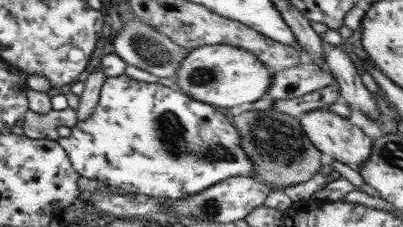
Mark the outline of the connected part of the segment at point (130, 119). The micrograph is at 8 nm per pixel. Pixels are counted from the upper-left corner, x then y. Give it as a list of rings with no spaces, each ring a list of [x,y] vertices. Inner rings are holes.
[[[126,74],[107,77],[98,101],[90,118],[78,120],[67,138],[57,138],[81,177],[133,194],[177,200],[206,190],[224,179],[254,176],[252,161],[240,144],[239,131],[215,106],[195,100],[174,87],[139,82]]]

